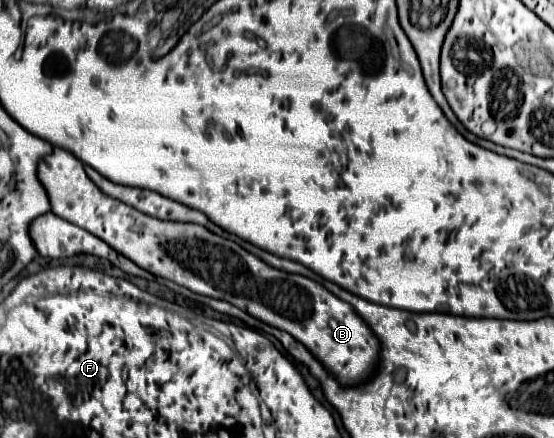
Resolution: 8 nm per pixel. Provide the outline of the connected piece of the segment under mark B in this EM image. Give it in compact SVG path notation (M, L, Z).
M55 148L53 154L39 162L39 180L47 190L53 214L99 236L115 252L133 260L143 270L185 286L191 292L227 300L257 320L293 334L293 338L301 342L339 384L357 386L369 380L377 370L381 352L377 336L353 306L333 296L319 282L271 268L239 244L221 238L199 224L151 218L109 198L87 178L83 162L67 150Z

